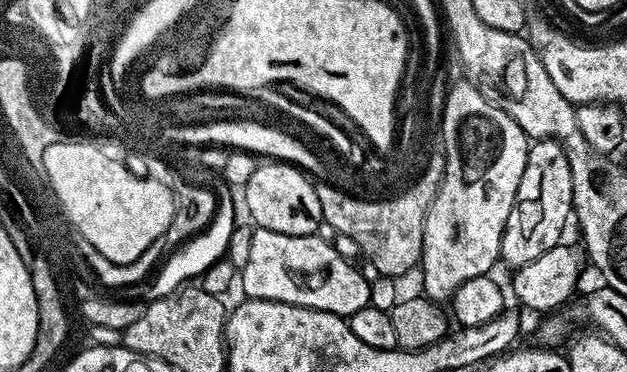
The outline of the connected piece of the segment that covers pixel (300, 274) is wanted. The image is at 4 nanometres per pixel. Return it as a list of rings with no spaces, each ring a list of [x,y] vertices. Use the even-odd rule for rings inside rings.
[[[253,228],[250,259],[246,259],[246,267],[238,273],[238,285],[244,288],[243,296],[254,301],[281,301],[287,305],[301,305],[345,319],[352,317],[354,311],[362,311],[362,307],[369,305],[372,300],[369,278],[364,278],[330,242],[322,238],[320,235],[282,235],[278,231]]]

